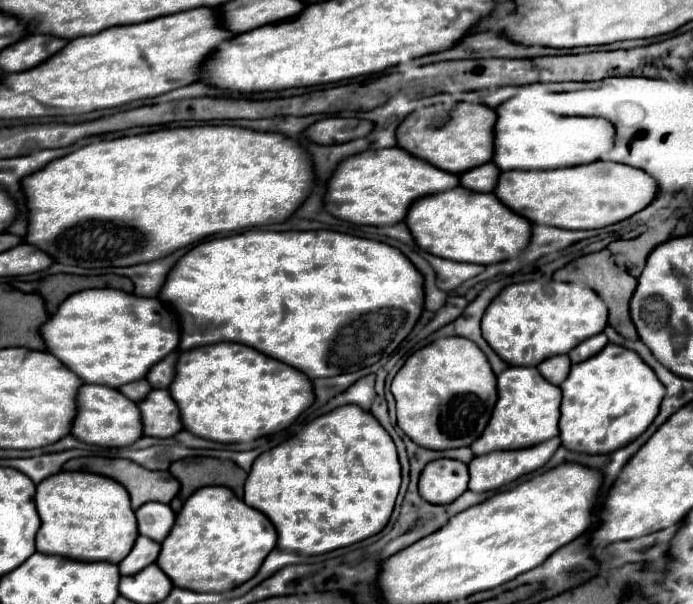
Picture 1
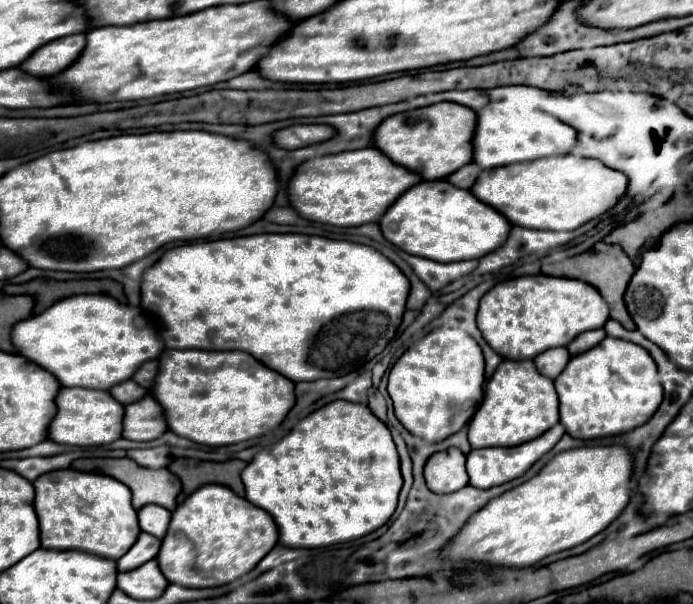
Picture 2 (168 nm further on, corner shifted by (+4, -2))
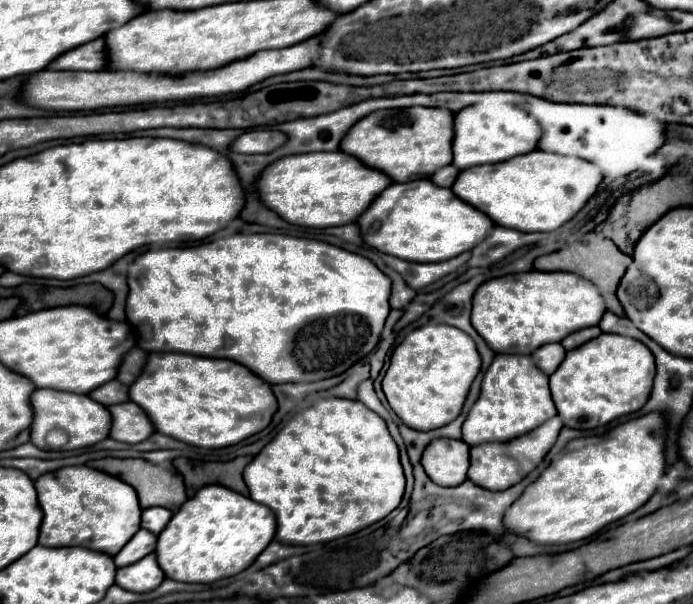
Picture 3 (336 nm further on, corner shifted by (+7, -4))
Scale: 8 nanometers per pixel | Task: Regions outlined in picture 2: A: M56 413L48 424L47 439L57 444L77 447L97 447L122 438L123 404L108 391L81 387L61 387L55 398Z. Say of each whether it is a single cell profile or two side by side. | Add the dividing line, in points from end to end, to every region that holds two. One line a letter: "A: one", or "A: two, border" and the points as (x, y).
A: one

